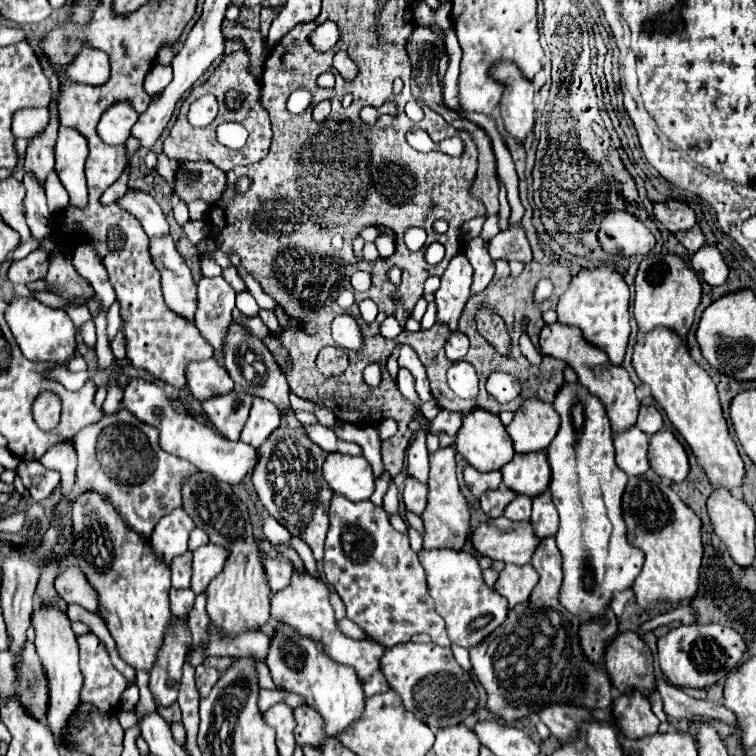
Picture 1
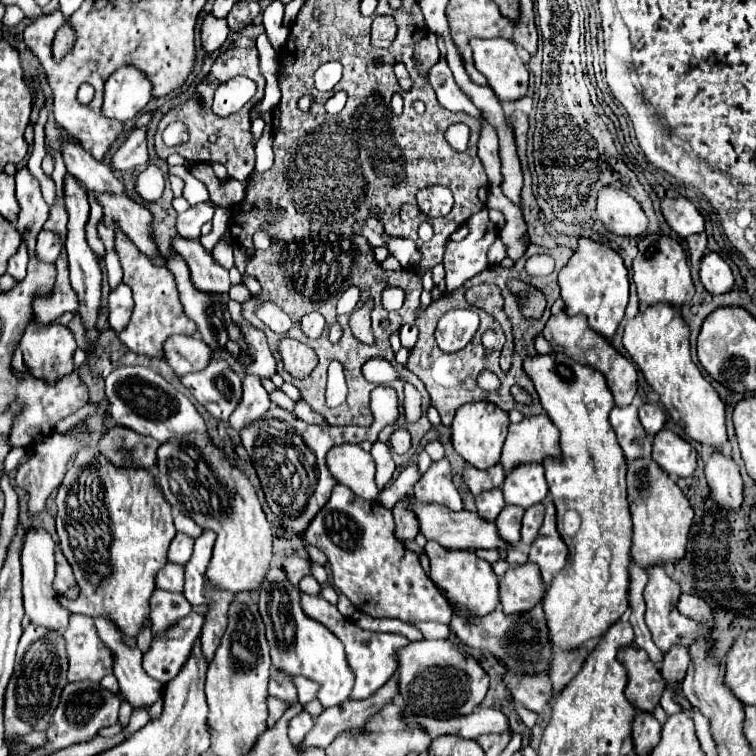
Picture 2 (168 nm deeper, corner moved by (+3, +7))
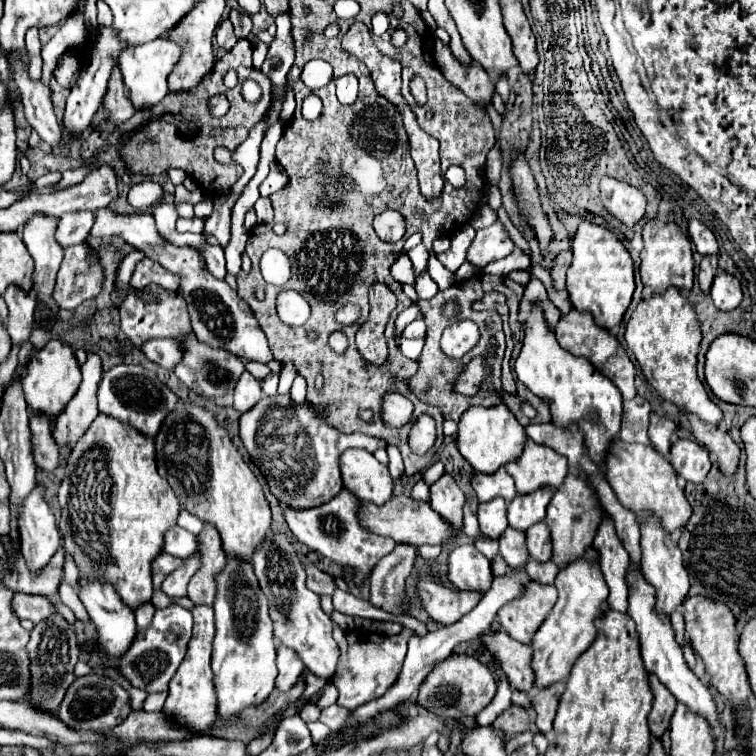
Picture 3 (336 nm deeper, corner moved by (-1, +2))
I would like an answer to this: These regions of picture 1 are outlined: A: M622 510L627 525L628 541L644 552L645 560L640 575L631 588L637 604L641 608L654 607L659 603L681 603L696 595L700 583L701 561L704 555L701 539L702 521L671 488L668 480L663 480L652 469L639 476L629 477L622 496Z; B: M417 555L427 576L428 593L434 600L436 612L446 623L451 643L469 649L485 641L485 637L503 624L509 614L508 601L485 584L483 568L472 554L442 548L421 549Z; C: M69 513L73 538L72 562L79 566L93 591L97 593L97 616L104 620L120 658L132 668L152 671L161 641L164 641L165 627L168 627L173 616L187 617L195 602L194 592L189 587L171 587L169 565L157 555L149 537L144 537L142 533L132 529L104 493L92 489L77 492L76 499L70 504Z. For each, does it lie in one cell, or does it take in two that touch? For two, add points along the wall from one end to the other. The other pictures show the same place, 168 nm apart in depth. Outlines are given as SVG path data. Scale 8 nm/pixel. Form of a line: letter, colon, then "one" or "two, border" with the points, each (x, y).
A: one
B: one
C: two, border (170, 586), (168, 590), (168, 606), (173, 615)

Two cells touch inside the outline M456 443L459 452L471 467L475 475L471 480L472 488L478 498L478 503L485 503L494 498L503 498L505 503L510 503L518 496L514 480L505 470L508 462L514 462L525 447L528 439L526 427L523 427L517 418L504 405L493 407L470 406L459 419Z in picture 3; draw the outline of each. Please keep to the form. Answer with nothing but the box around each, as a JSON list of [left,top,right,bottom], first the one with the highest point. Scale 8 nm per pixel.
[[456,405,528,474],[471,467,518,503]]

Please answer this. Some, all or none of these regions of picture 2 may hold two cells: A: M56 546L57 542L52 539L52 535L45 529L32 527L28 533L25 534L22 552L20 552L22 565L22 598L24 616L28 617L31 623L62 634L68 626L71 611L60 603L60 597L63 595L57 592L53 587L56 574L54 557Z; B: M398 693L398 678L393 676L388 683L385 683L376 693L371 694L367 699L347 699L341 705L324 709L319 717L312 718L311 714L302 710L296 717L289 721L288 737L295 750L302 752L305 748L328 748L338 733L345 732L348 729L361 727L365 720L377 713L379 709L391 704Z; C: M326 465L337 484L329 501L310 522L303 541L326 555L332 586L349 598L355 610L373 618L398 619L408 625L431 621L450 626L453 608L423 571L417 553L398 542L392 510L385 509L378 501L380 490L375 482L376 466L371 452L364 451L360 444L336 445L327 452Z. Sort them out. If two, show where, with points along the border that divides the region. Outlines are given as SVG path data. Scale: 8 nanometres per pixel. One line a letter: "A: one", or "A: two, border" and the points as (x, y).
A: one
B: two, border (314, 718), (313, 725), (297, 746), (298, 749)
C: two, border (337, 484), (348, 486), (362, 498), (377, 500)

